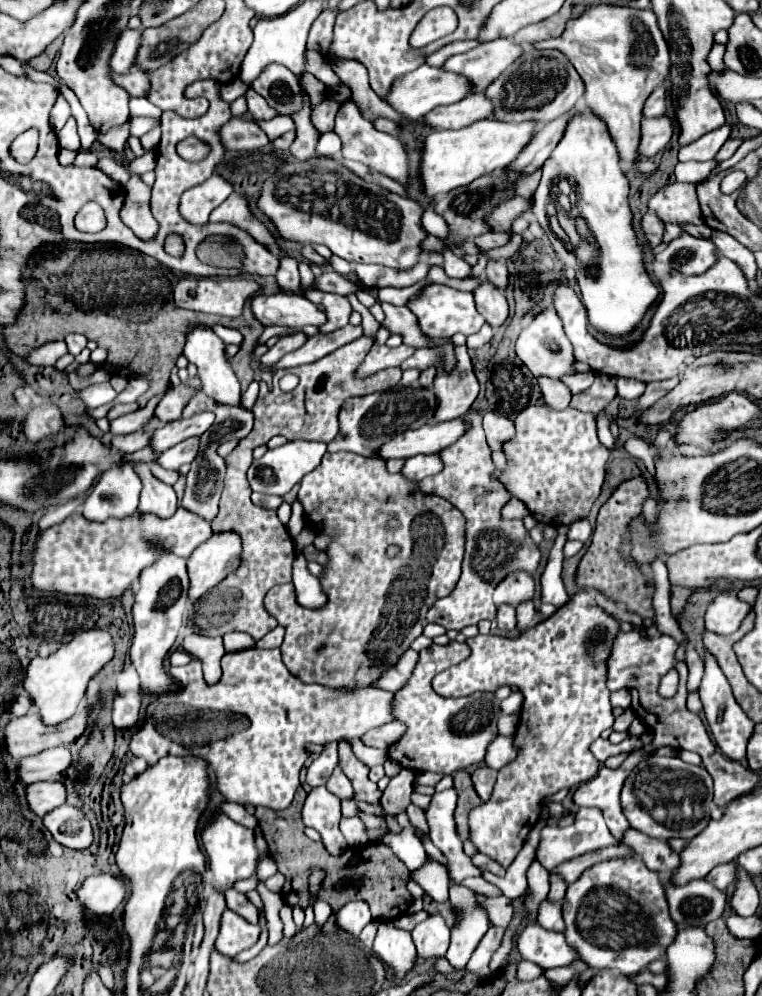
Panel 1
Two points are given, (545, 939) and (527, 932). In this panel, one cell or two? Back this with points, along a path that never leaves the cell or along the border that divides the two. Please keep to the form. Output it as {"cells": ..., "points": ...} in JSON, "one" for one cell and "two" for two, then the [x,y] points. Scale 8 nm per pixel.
{"cells":"one","points":[[536,931]]}

